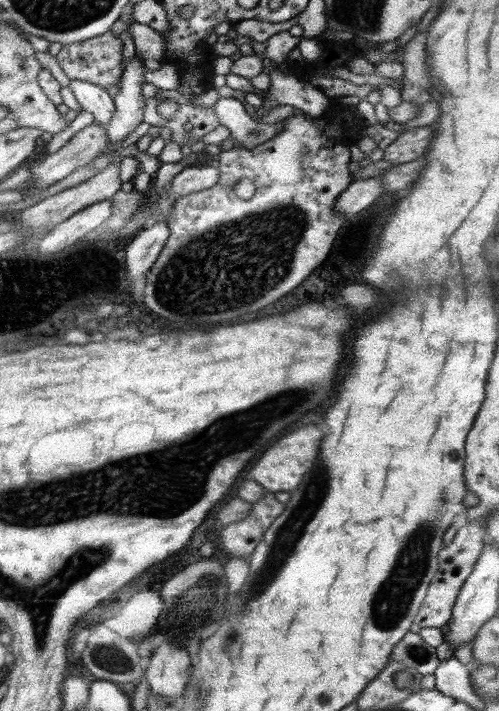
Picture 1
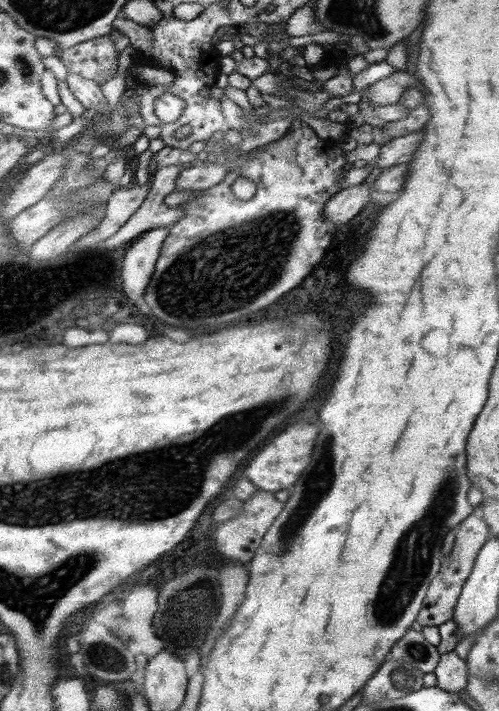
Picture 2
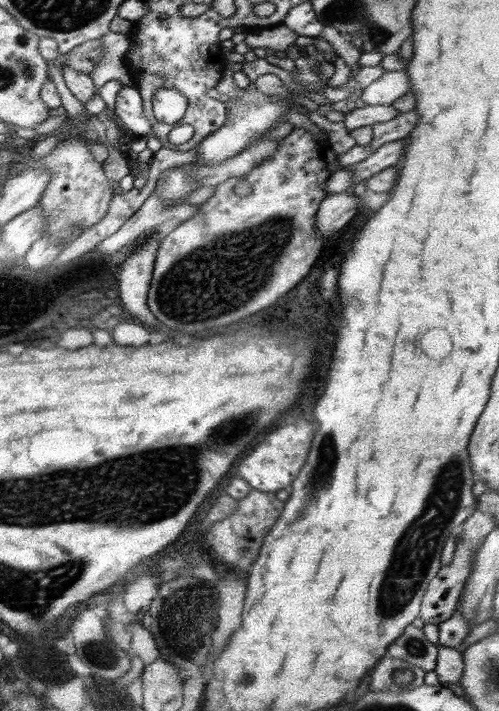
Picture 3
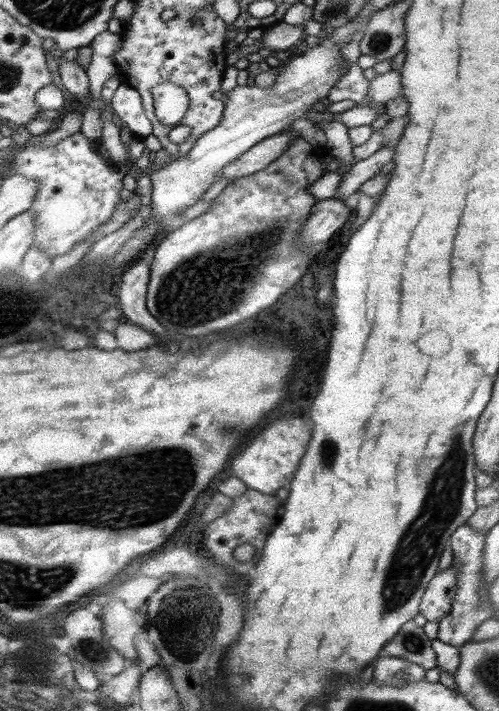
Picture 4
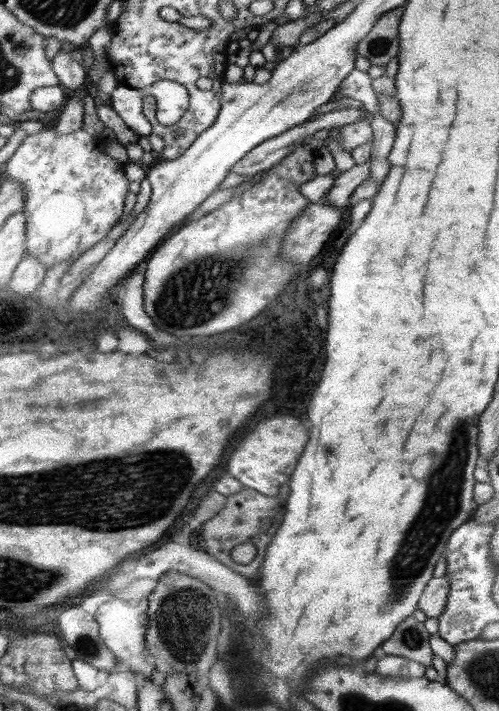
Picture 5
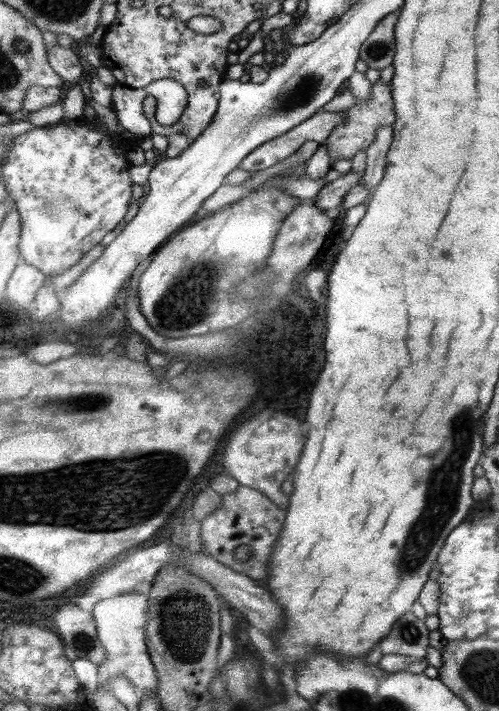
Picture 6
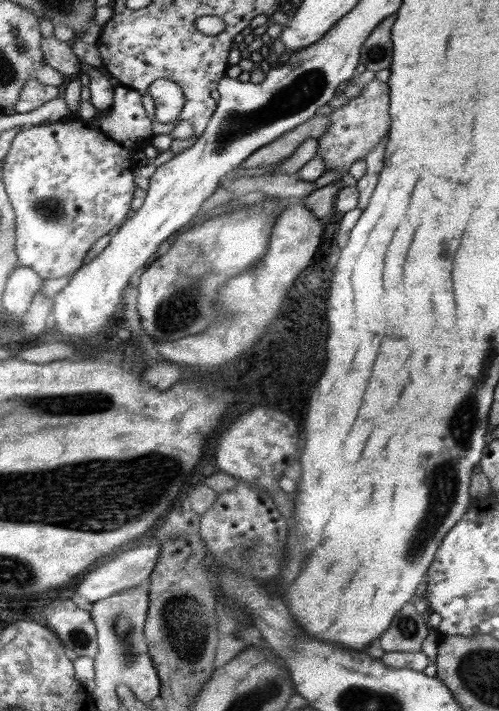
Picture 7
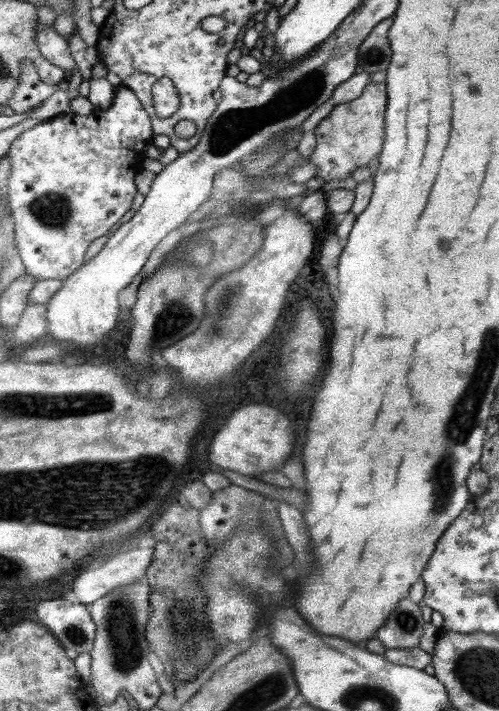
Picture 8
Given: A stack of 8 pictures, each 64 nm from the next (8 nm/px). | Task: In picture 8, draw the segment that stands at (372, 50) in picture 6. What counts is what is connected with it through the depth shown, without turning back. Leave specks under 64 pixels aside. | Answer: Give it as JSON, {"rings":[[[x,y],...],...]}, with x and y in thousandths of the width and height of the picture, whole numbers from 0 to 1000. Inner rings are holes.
{"rings":[[[788,23],[764,28],[756,42],[725,58],[717,69],[717,90],[733,101],[766,101],[784,86],[784,68],[778,56],[778,41],[786,37]]]}

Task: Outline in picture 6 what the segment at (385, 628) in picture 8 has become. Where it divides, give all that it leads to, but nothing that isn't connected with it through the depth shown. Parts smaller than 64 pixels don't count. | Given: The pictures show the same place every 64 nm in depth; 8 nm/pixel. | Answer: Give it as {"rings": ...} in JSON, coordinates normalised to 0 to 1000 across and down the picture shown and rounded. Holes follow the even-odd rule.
{"rings":[[[826,857],[806,864],[774,896],[760,903],[764,917],[772,920],[808,920],[854,925],[860,907],[860,887],[852,872],[834,869]]]}

